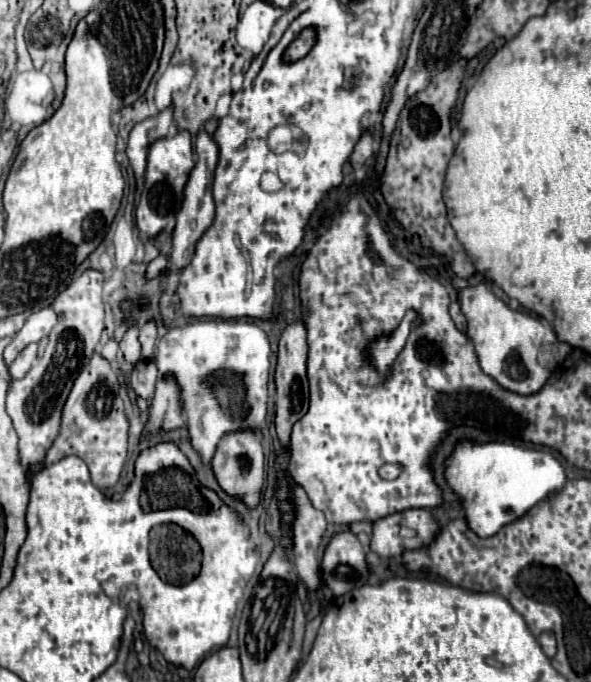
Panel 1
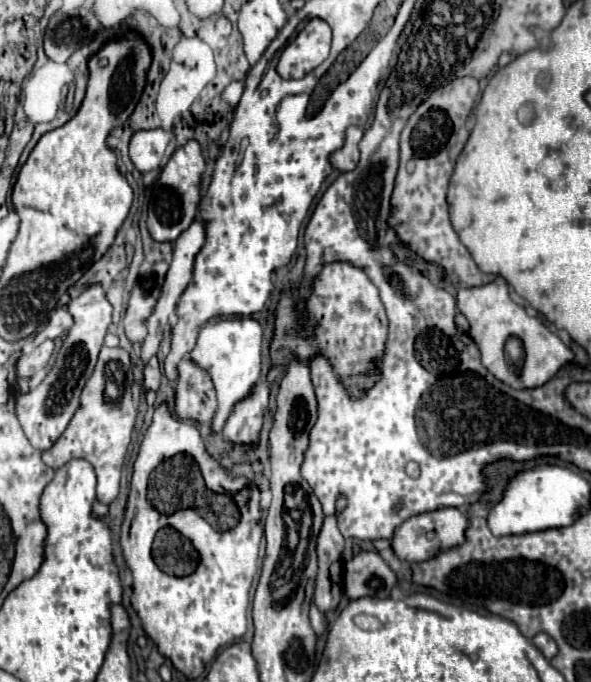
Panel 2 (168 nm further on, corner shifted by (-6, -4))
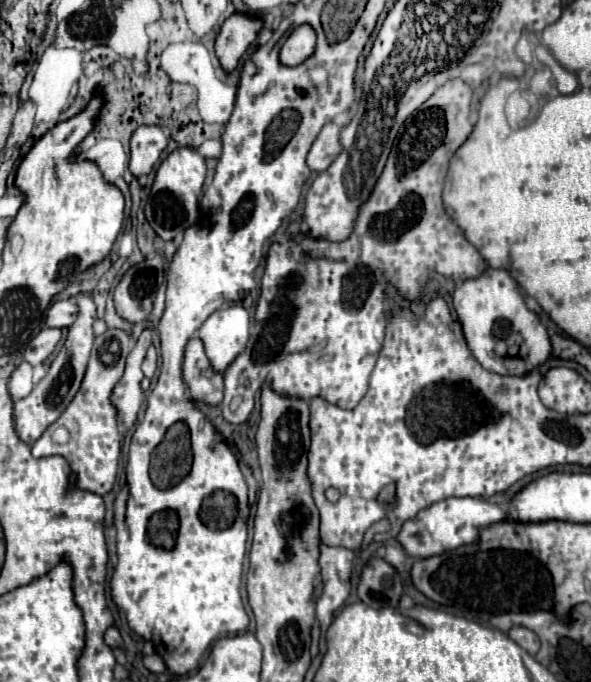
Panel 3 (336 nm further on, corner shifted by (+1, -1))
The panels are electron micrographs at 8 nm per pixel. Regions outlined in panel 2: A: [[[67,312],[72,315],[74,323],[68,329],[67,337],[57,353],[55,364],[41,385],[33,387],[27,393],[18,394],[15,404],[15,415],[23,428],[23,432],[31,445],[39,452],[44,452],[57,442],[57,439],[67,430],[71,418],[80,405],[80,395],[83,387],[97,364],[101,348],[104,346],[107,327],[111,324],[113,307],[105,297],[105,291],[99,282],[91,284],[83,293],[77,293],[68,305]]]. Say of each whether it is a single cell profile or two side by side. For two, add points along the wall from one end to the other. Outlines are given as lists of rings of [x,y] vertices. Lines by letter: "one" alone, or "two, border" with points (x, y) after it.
A: one

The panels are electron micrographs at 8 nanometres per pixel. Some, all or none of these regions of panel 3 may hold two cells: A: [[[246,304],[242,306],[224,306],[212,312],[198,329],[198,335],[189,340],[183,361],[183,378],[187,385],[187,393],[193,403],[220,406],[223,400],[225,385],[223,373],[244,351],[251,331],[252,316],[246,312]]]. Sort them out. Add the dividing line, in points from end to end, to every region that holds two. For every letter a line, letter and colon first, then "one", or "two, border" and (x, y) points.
A: two, border (196, 336), (201, 339), (210, 364), (222, 373)

